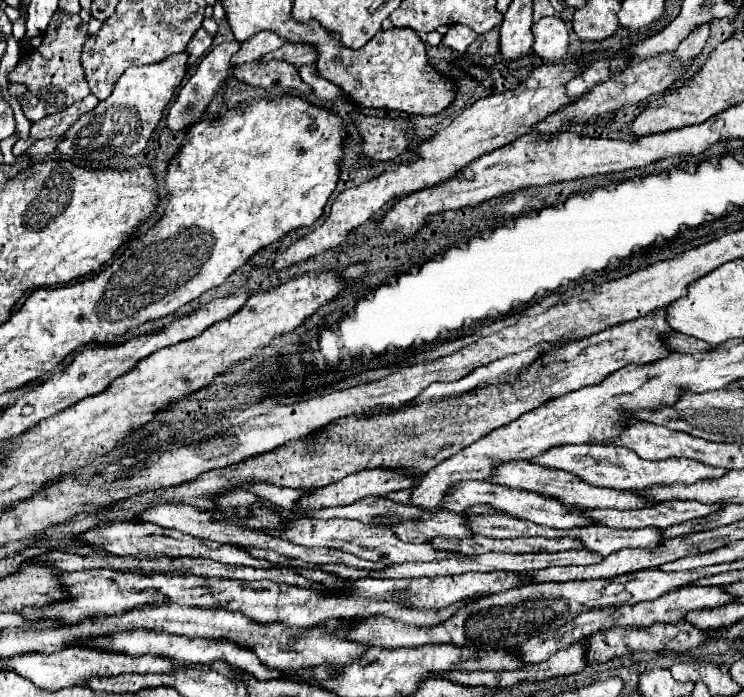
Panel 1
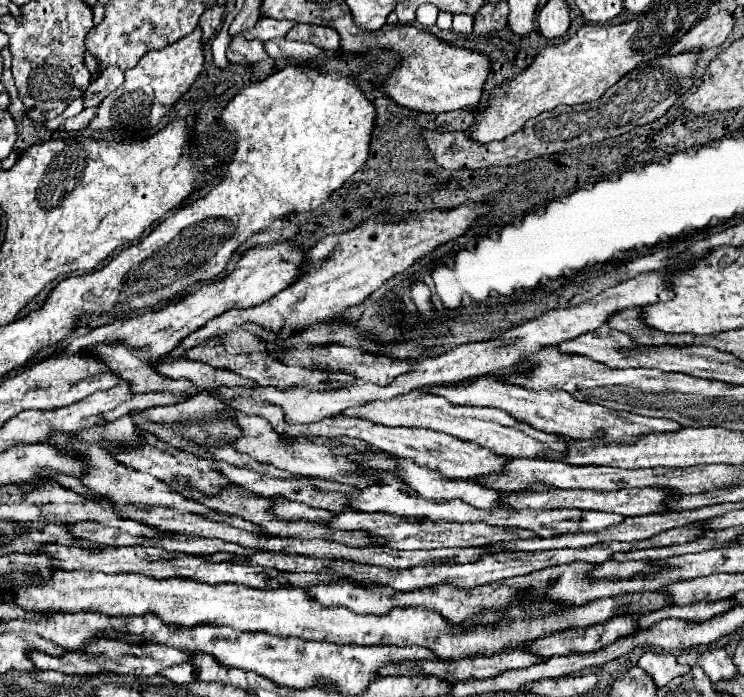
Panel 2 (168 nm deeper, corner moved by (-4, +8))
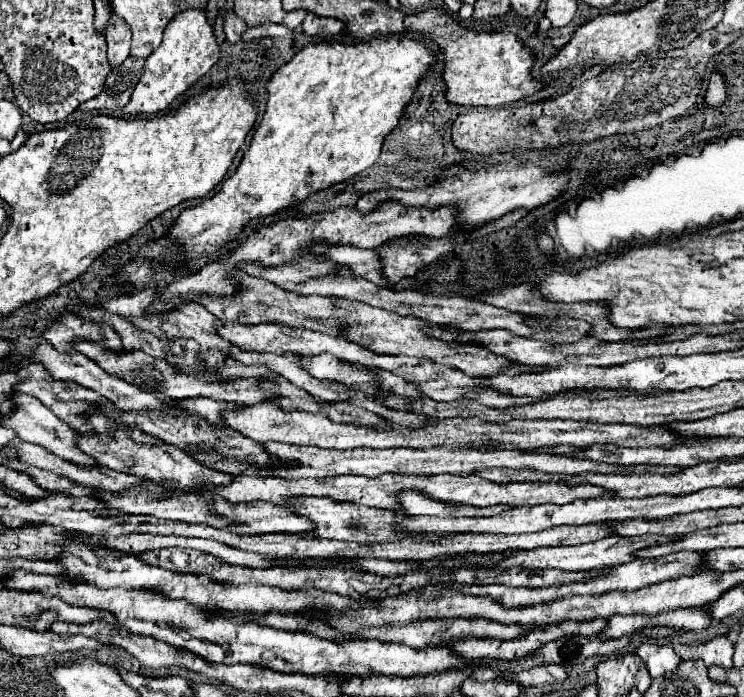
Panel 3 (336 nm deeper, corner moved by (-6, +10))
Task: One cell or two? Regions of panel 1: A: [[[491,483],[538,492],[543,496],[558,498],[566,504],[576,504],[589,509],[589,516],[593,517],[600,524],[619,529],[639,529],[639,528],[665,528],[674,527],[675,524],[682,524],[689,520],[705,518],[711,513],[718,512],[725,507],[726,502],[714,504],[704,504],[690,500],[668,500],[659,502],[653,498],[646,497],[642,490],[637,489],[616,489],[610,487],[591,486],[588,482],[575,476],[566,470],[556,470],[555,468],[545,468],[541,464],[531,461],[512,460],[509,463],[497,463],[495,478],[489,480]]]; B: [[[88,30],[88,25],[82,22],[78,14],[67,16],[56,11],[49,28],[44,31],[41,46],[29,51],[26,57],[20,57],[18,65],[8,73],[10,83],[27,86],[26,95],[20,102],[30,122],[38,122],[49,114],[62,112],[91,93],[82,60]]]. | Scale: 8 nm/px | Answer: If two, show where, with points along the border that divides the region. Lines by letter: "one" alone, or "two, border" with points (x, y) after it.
A: two, border (659, 502), (650, 507), (589, 509)
B: one

